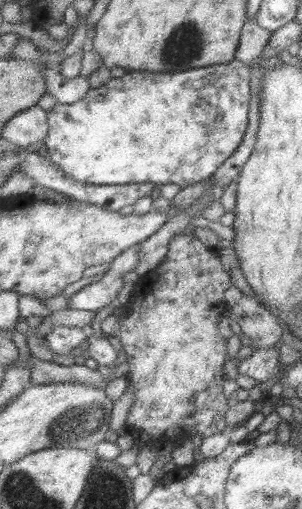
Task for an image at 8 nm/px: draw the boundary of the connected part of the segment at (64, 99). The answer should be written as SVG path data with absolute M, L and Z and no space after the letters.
M45 68L45 77L48 82L48 94L52 95L57 102L61 104L69 104L77 102L92 89L89 77L79 75L77 78L67 79L63 73L57 71L48 71Z

